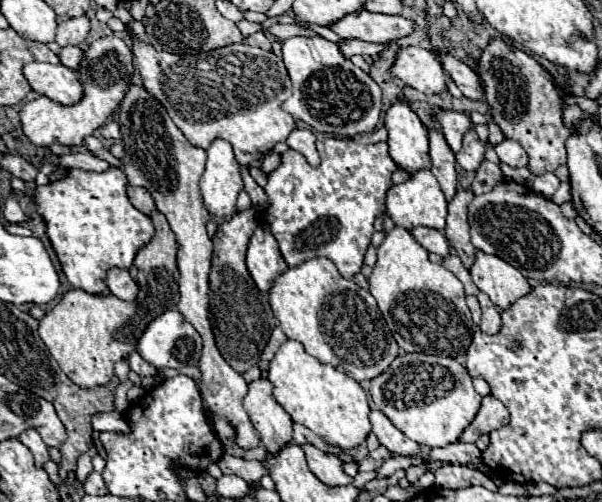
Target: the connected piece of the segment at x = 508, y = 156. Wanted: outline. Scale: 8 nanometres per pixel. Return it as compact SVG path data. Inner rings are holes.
M503 140L501 144L495 146L495 152L499 156L499 160L507 166L527 166L527 154L521 148L521 144L517 144L515 140Z

